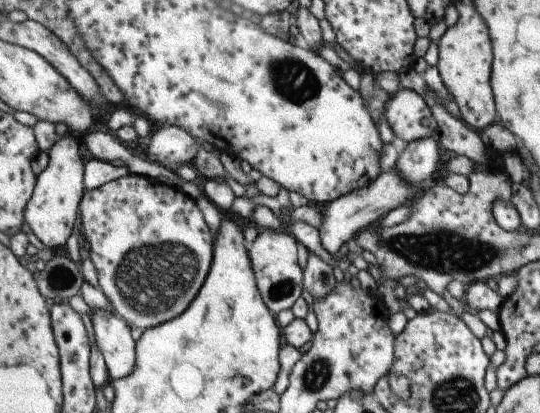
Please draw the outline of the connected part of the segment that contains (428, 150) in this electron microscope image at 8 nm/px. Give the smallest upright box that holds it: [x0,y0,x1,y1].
[394,136,441,184]

